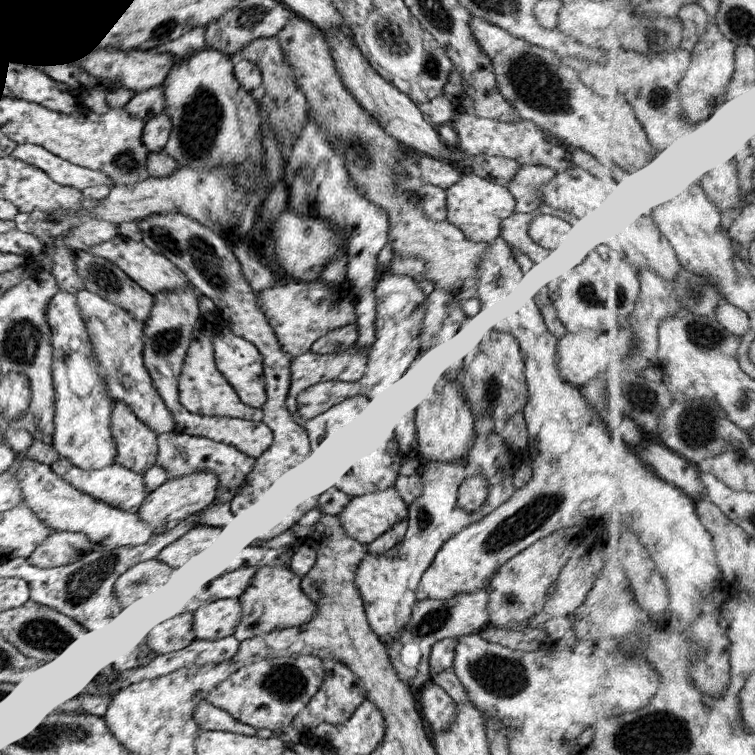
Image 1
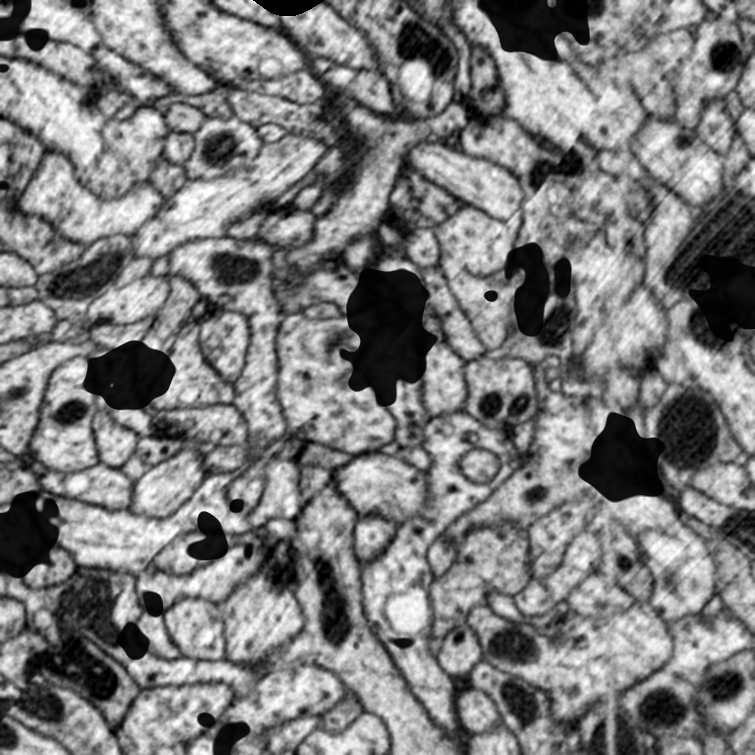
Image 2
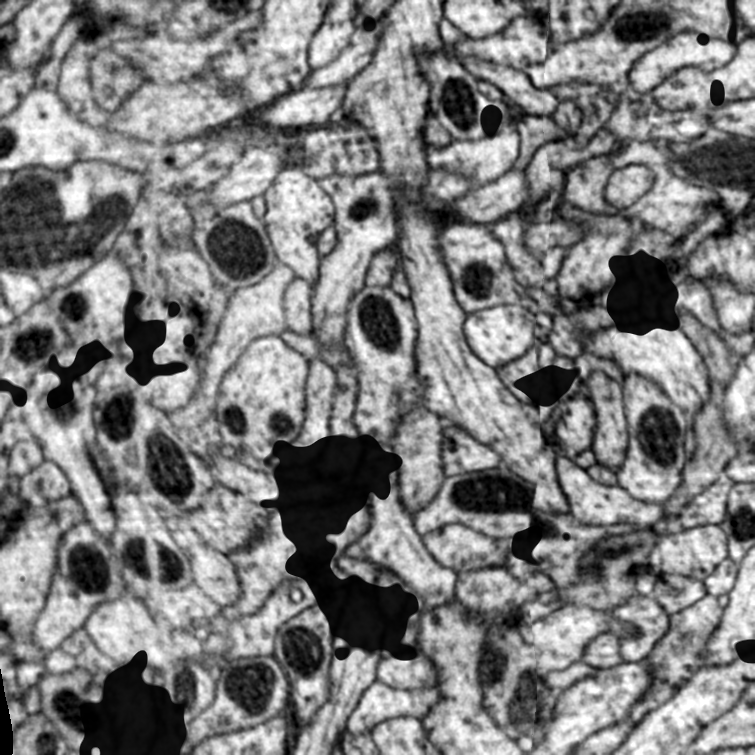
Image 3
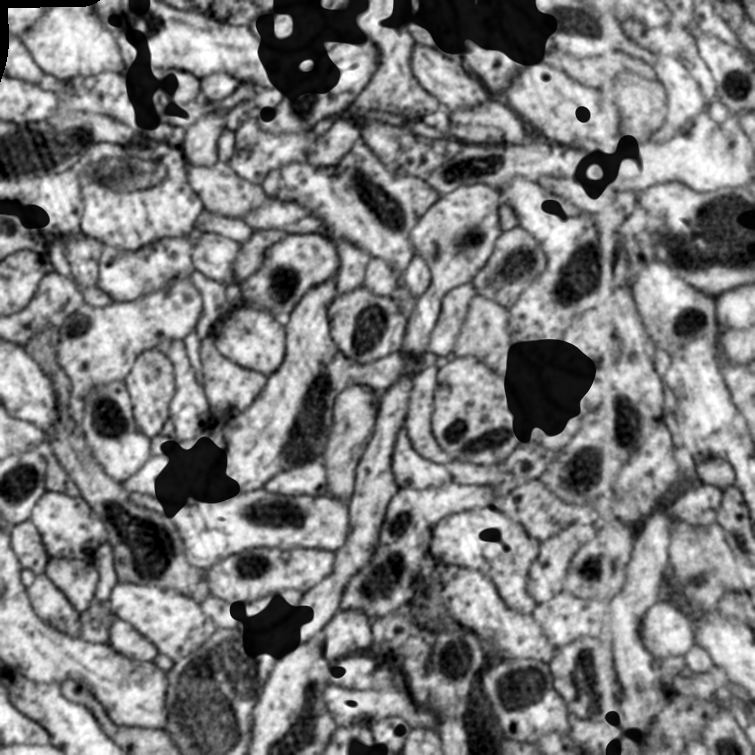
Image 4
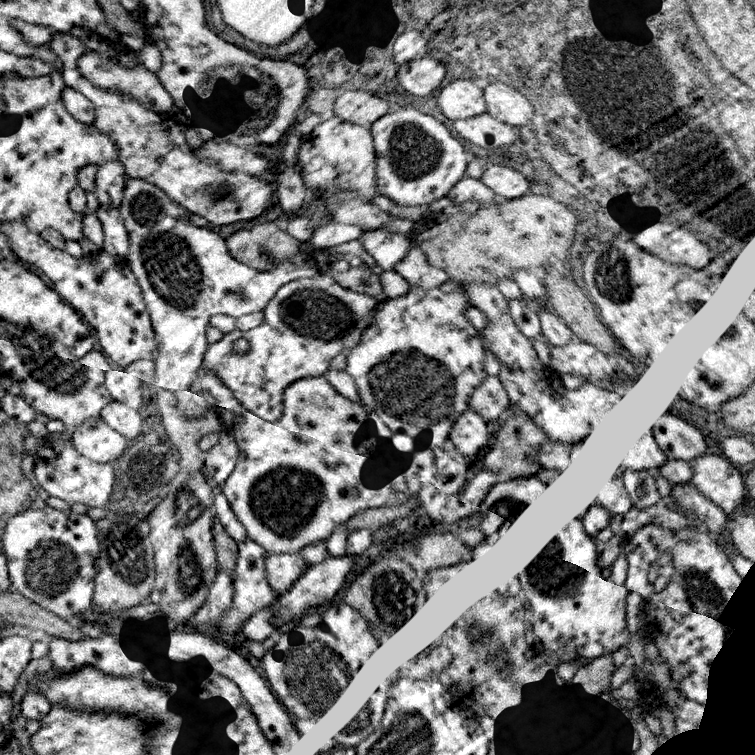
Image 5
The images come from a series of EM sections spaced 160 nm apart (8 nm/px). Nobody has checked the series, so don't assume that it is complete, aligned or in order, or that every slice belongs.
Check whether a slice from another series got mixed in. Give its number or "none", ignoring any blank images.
5

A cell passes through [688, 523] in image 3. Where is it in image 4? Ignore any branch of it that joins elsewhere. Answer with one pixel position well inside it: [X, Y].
[57, 480]

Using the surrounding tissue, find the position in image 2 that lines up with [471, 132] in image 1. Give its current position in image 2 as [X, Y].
[475, 144]

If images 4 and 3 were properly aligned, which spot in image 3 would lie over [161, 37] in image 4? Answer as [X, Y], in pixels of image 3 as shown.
[589, 50]

